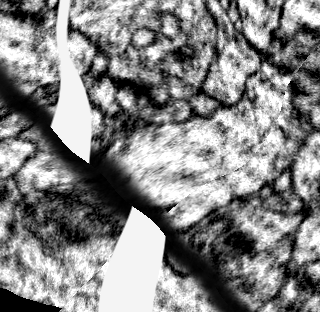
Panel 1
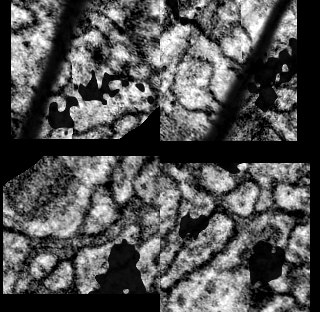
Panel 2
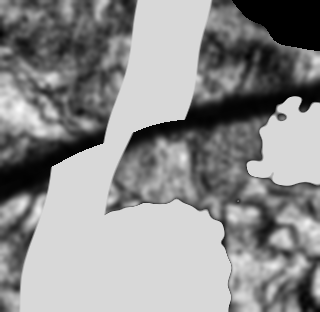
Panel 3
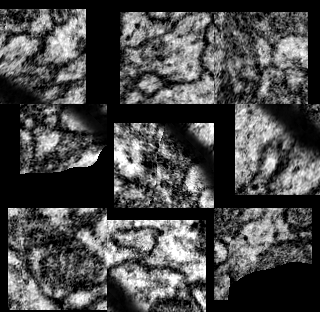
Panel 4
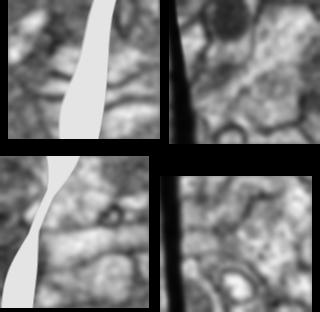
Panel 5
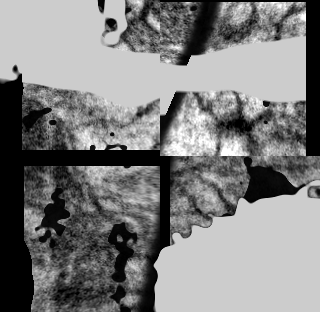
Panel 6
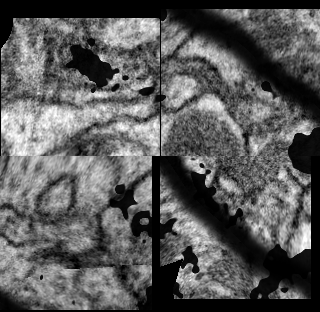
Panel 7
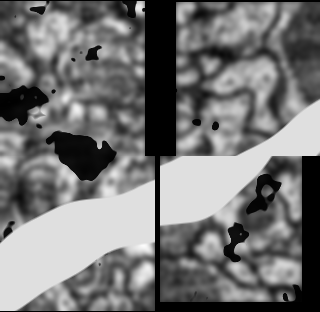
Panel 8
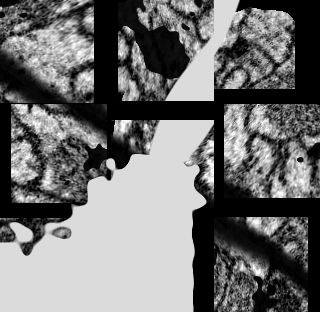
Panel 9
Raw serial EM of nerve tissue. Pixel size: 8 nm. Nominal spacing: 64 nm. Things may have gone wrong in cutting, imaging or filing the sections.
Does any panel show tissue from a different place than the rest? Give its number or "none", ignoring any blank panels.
1

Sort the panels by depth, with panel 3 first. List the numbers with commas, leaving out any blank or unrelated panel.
3, 8, 4, 9, 5, 6, 7, 2

